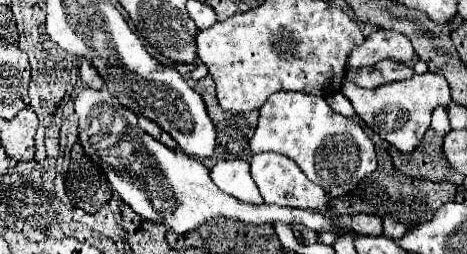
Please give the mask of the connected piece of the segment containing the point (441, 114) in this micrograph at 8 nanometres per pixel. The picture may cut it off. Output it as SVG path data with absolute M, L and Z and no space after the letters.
M443 107L435 109L433 111L433 121L431 121L431 127L439 133L439 135L447 135L451 131L449 127L449 121L447 121L447 111Z

